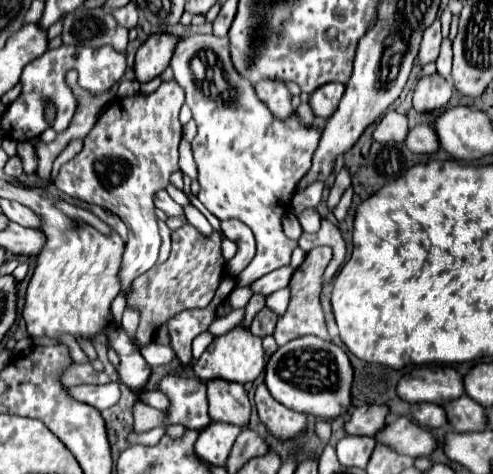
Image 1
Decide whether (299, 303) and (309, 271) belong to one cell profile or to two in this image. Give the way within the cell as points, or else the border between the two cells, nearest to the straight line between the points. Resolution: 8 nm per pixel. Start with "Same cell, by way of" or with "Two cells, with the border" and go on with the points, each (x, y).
Same cell, by way of (310, 288)

